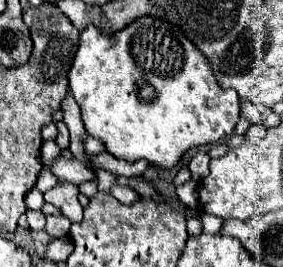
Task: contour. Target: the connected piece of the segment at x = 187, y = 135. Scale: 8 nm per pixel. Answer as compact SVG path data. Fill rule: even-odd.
M140 16L110 36L100 34L96 26L88 24L80 32L80 46L68 72L68 80L70 92L82 110L88 134L100 138L110 154L128 162L144 158L154 166L172 168L188 148L232 136L240 118L238 94L230 88L218 86L210 60L188 36L184 36L180 28L174 28L168 20L154 16Z

